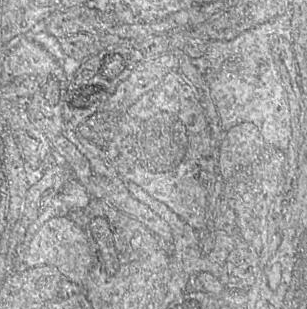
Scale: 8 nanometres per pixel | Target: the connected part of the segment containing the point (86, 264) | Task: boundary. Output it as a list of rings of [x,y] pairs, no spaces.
[[[60,216],[47,220],[33,235],[23,251],[22,264],[27,267],[53,265],[65,278],[87,289],[92,262],[90,242],[84,230],[77,226],[69,216]]]

